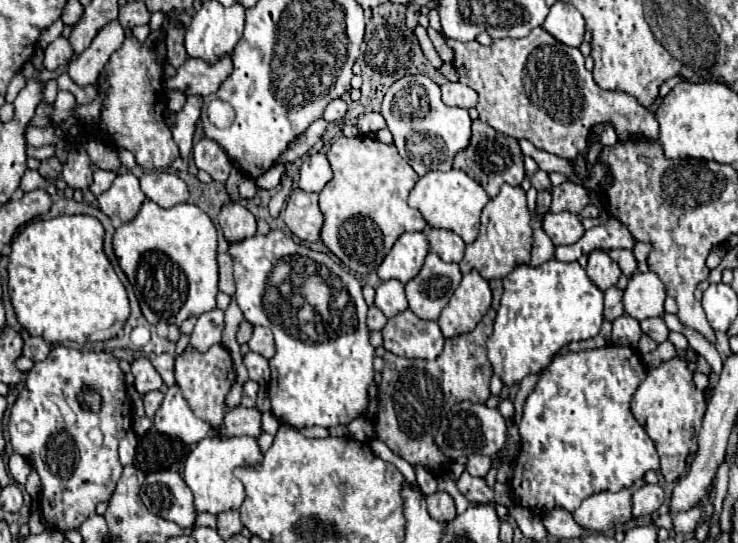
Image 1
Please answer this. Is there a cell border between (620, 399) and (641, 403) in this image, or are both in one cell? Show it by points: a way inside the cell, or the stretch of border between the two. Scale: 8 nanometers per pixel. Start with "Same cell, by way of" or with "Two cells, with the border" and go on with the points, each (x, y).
Two cells, with the border (647, 370), (646, 378), (640, 383), (632, 397), (630, 411), (636, 418), (636, 421), (644, 427), (648, 437), (654, 442), (659, 455)

